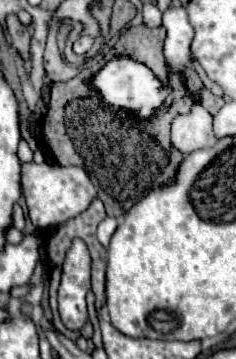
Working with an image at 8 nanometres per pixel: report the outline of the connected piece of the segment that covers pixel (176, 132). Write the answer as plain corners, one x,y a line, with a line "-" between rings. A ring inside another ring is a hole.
195,104
189,114
177,116
171,122
171,144
185,156
201,148
211,148
215,142
213,118
201,104

